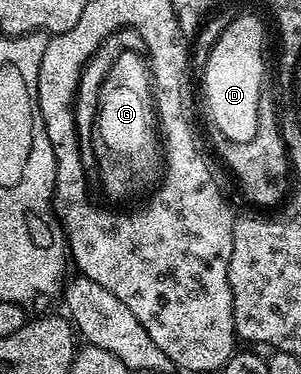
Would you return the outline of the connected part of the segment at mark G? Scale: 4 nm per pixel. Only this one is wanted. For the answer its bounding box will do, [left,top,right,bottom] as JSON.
[91,49,160,200]

